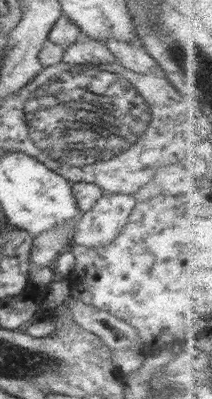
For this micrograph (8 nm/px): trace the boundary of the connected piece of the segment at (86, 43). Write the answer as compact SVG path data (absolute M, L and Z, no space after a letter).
M81 32L77 42L64 50L62 61L69 65L87 65L115 62L116 58L105 43L88 38Z

